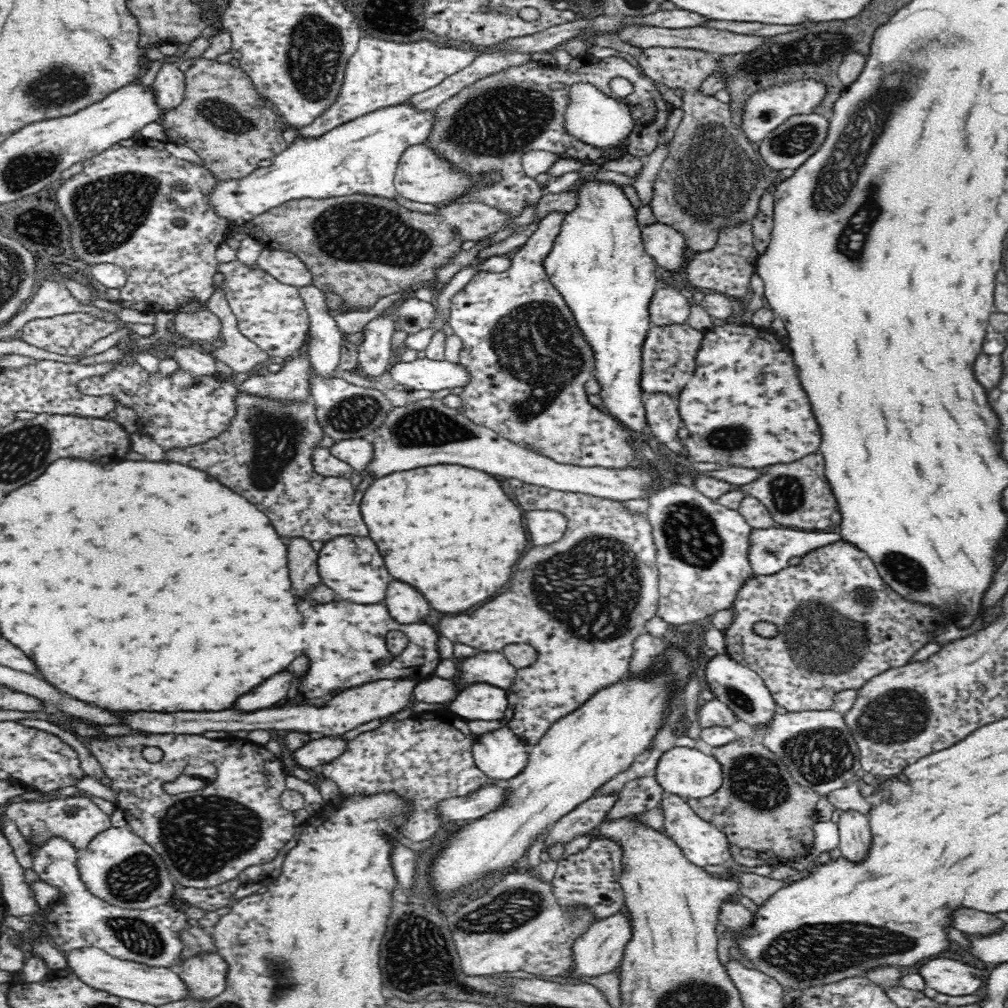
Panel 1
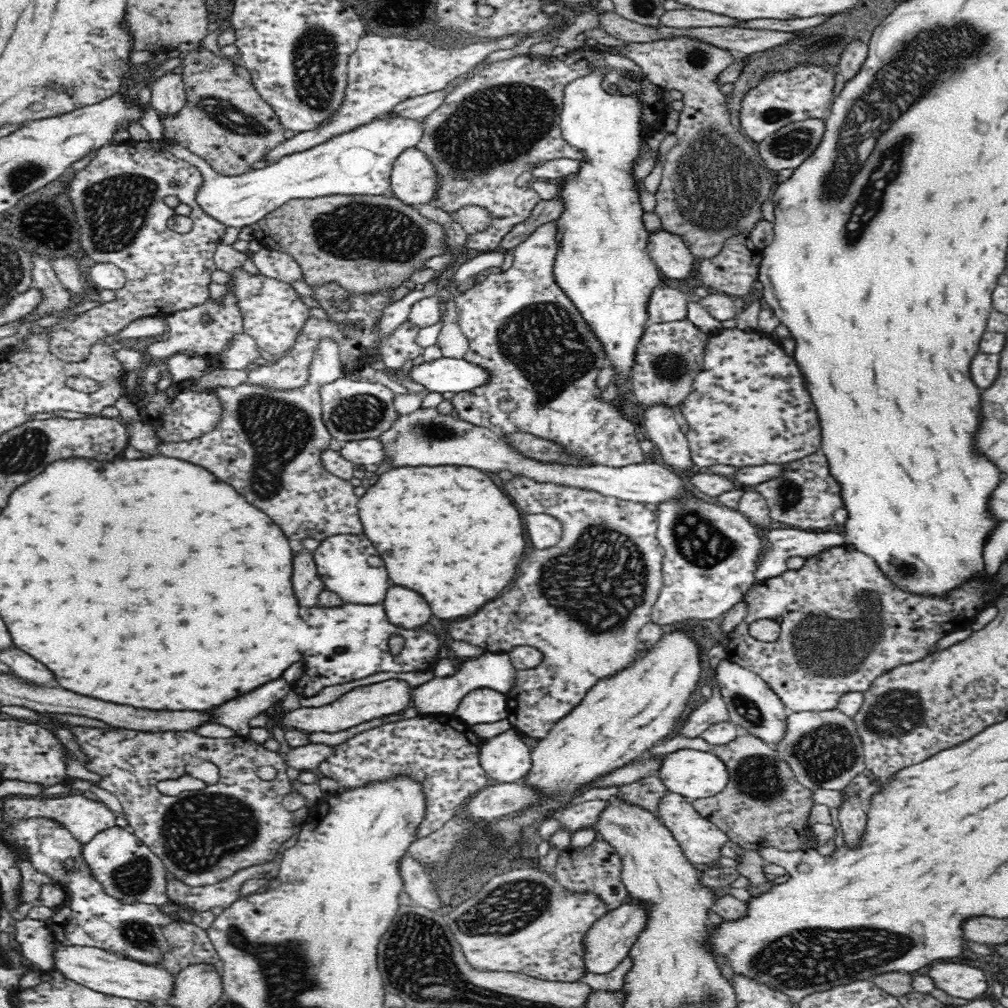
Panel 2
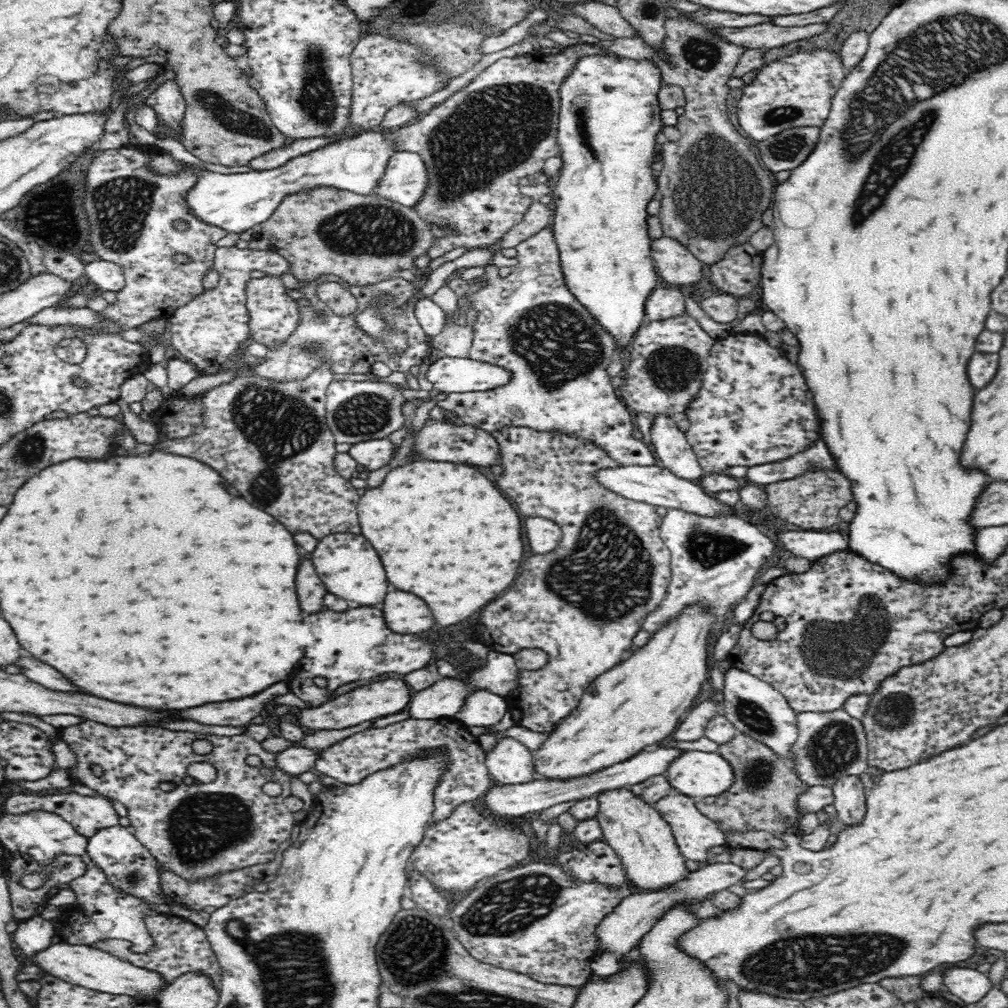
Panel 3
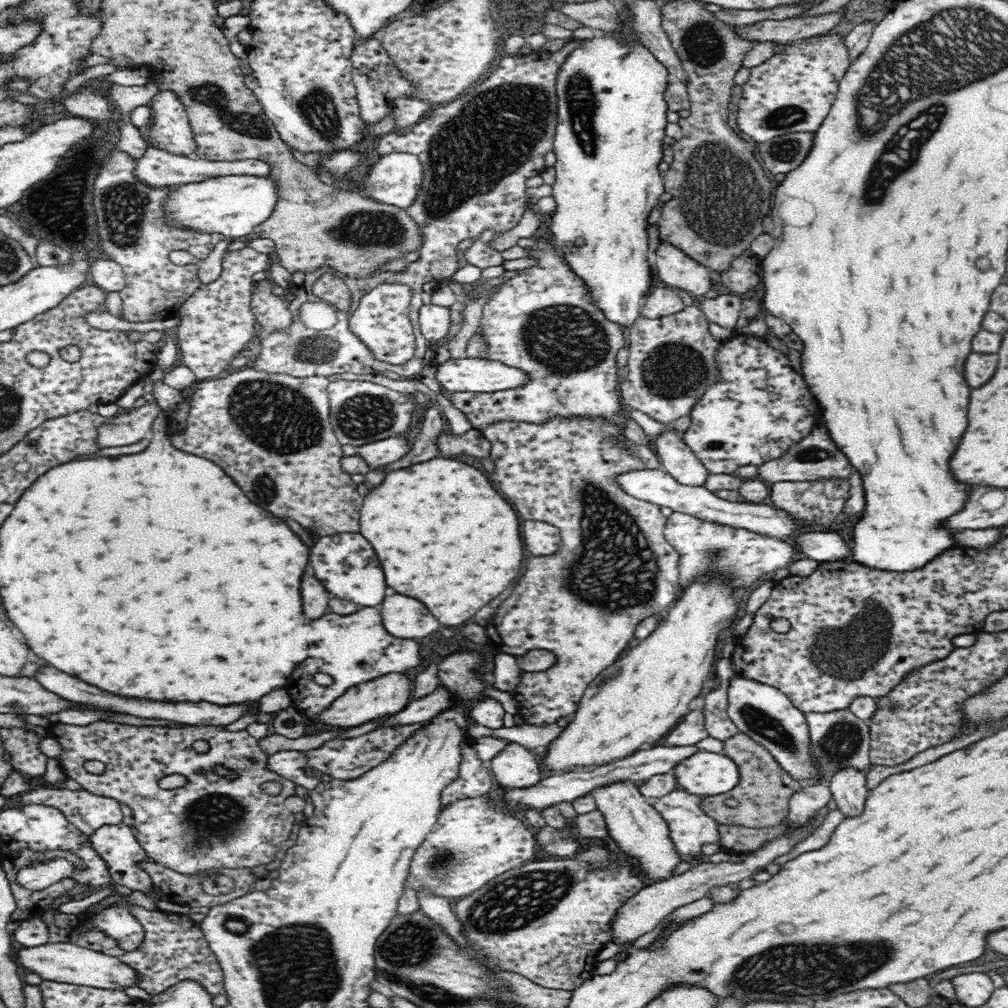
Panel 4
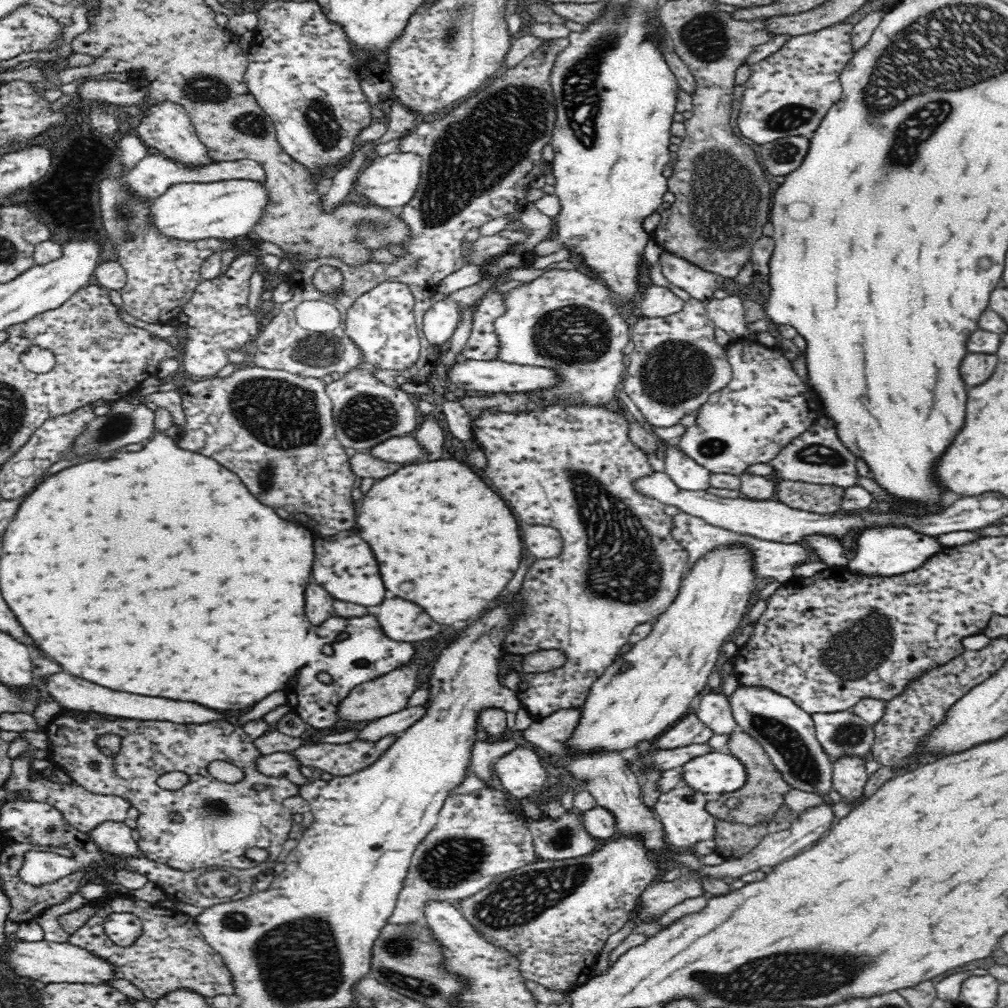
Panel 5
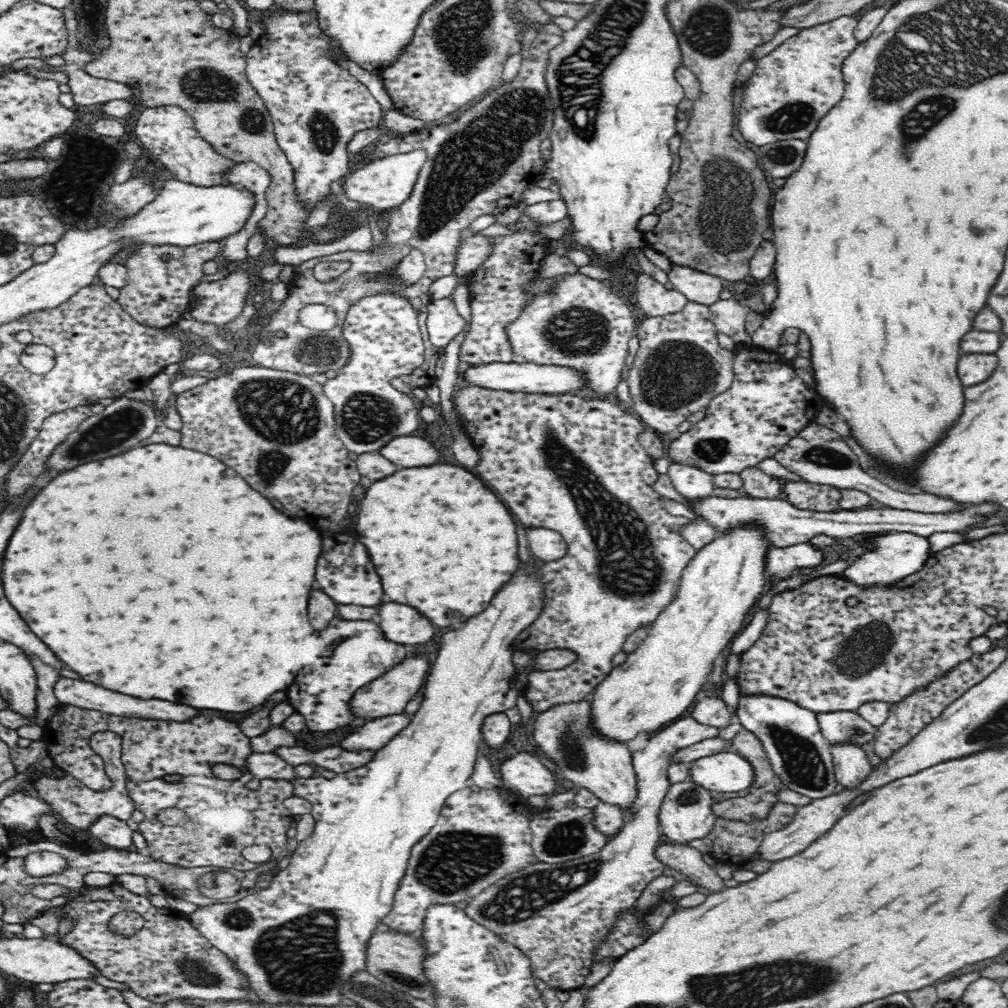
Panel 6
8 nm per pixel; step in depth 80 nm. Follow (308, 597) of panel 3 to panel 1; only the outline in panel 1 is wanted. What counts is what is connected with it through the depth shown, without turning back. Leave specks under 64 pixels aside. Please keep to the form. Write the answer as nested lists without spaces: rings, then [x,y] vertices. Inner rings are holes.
[[[294,537],[288,544],[288,570],[292,588],[296,596],[308,598],[310,588],[320,584],[322,578],[318,576],[317,558],[319,552],[313,550],[311,541],[304,537]]]

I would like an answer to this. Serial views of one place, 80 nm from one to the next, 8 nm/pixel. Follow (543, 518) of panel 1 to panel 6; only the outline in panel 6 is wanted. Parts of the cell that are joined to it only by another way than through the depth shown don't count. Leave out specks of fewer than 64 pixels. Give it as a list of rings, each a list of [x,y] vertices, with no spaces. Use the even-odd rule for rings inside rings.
[[[530,528],[528,544],[534,557],[544,562],[562,559],[567,554],[567,545],[563,537],[548,528]]]

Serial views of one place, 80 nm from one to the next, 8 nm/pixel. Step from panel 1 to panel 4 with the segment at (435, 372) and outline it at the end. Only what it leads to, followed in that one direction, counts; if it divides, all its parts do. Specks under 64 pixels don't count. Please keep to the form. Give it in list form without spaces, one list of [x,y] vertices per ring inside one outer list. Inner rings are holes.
[[[460,358],[436,363],[435,379],[452,393],[492,393],[526,382],[526,373],[489,358]]]

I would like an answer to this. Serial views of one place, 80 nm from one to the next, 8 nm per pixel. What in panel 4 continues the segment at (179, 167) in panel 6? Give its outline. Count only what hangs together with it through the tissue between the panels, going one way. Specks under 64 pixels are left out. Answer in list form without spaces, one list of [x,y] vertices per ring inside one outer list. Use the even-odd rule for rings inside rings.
[[[159,90],[148,106],[152,110],[153,121],[142,131],[152,140],[151,144],[183,157],[194,157],[197,143],[194,142],[185,107],[175,94]]]

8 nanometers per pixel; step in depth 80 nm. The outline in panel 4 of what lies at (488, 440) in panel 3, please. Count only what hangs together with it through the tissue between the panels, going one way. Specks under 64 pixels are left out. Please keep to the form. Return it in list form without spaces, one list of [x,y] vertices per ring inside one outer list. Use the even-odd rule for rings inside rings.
[[[470,428],[464,434],[447,434],[443,431],[436,438],[436,449],[444,458],[457,458],[461,454],[478,459],[490,459],[491,442],[484,440],[477,428]]]

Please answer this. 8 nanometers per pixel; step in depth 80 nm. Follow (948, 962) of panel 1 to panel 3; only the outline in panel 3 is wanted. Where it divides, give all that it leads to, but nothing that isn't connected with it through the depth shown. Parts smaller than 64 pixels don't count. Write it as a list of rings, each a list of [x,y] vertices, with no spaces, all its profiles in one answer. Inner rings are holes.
[[[951,965],[938,971],[942,975],[943,990],[949,990],[965,1004],[979,1002],[993,987],[988,974],[978,971],[977,968]]]

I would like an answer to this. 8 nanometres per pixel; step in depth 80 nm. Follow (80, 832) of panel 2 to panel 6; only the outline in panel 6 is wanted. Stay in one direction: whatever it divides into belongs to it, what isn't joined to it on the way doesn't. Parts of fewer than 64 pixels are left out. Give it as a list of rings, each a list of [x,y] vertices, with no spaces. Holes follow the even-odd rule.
[[[47,774],[40,776],[39,779],[33,782],[33,785],[38,798],[47,802],[61,821],[64,821],[72,828],[76,828],[76,830],[84,832],[88,832],[91,823],[99,819],[102,815],[110,815],[126,821],[135,809],[134,801],[130,799],[129,794],[118,791],[117,789],[94,791],[70,775],[59,779]]]

